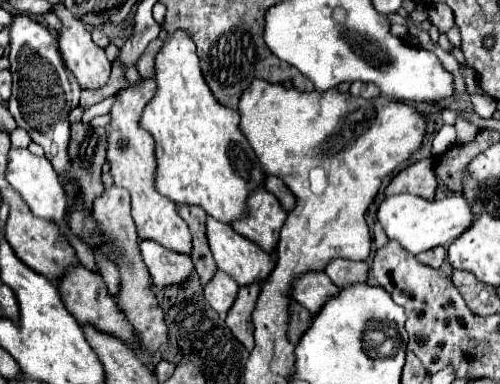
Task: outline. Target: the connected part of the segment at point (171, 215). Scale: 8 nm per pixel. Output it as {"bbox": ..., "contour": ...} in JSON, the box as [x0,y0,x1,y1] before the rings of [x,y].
{"bbox":[106,79,192,254],"contour":[[[147,79],[143,83],[118,90],[116,100],[110,108],[110,122],[106,124],[106,136],[108,136],[106,160],[110,164],[110,174],[114,178],[114,184],[126,188],[132,196],[132,218],[138,226],[138,236],[152,238],[168,250],[190,254],[192,236],[186,222],[178,216],[172,200],[168,200],[166,196],[160,196],[152,184],[152,172],[154,172],[152,136],[148,136],[148,132],[144,132],[138,126],[140,112],[144,104],[152,98],[154,86],[156,86],[154,80]]]}

